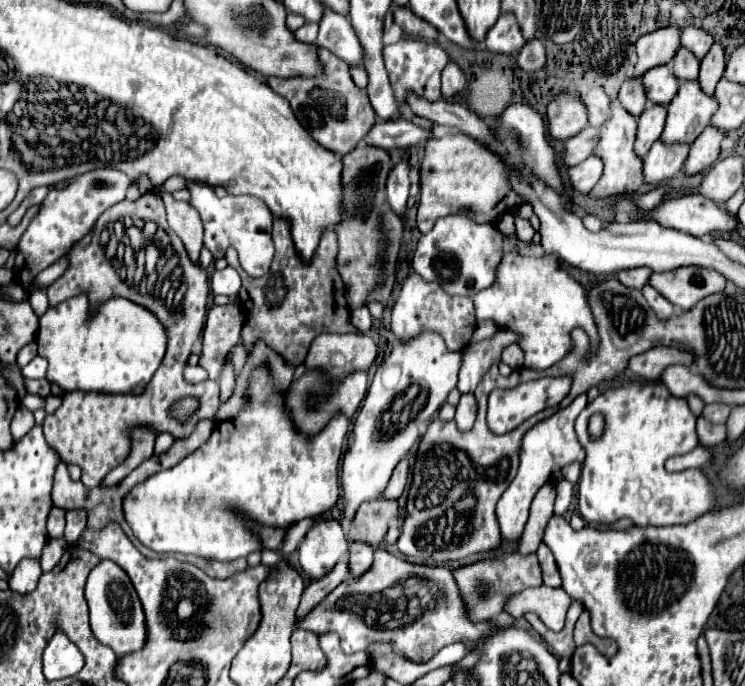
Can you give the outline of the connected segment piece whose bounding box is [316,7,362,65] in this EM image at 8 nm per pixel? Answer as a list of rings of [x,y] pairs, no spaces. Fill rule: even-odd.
[[[326,7],[326,15],[320,21],[320,31],[316,43],[320,47],[326,47],[340,59],[344,59],[348,65],[360,65],[362,63],[362,47],[358,43],[358,37],[350,25],[350,21]]]

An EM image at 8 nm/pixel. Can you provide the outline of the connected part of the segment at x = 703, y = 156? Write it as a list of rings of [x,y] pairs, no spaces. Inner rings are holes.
[[[706,127],[706,131],[690,145],[690,155],[686,157],[686,163],[682,167],[682,175],[690,177],[696,173],[702,173],[704,169],[708,169],[720,155],[720,141],[722,141],[724,133],[722,131],[714,131],[714,127]]]

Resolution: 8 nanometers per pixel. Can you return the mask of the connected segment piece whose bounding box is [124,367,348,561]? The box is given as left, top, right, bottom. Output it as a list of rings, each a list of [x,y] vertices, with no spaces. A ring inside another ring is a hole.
[[[262,367],[256,369],[252,373],[248,403],[238,417],[220,423],[218,431],[214,427],[210,439],[198,451],[182,459],[176,467],[148,477],[126,495],[126,521],[142,545],[154,549],[156,553],[182,553],[230,561],[248,557],[252,551],[260,551],[260,541],[242,525],[242,515],[232,515],[230,507],[248,513],[252,519],[268,527],[292,527],[306,517],[322,515],[338,503],[338,463],[344,437],[348,433],[348,419],[338,415],[316,437],[304,437],[292,427],[282,401],[282,395],[272,395],[270,373]]]

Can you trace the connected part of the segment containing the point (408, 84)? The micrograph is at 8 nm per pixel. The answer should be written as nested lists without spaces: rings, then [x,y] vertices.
[[[402,37],[398,43],[384,45],[382,55],[384,55],[386,71],[390,75],[390,85],[392,85],[394,97],[396,97],[396,101],[402,109],[408,107],[408,103],[406,103],[408,93],[414,93],[422,99],[428,99],[430,103],[440,99],[440,73],[450,61],[448,53],[440,45],[426,43],[426,41],[420,41],[420,39]]]

